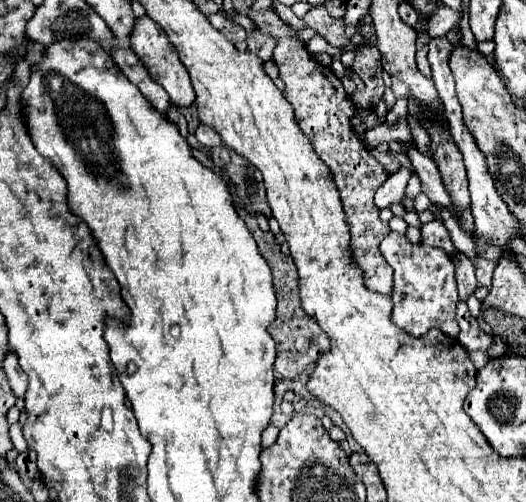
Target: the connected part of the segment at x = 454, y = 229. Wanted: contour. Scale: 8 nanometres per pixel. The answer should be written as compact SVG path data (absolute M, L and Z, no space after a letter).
M438 208L438 214L440 214L440 218L444 220L444 224L446 224L446 228L448 228L448 232L450 232L450 236L452 236L452 242L454 242L454 246L456 248L462 248L462 252L466 252L470 258L474 258L476 260L476 256L474 256L474 240L470 240L470 236L466 236L466 232L460 228L460 224L458 224L458 218L454 218L446 208Z

